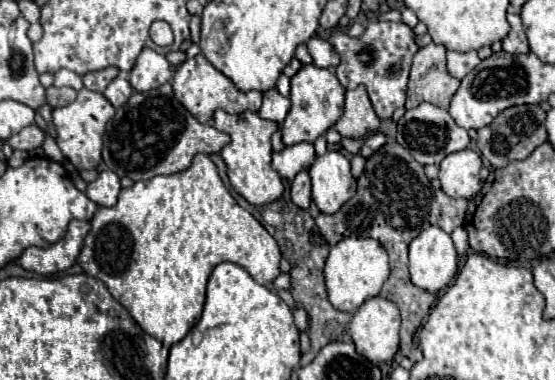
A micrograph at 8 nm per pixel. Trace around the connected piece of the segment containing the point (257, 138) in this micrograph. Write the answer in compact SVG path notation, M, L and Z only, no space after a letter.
M218 109L214 113L214 127L230 135L230 143L222 147L220 157L224 159L226 167L228 167L228 177L230 177L232 189L236 193L240 193L252 205L266 205L266 203L276 201L284 191L280 175L270 167L270 157L272 157L270 155L272 153L270 137L278 129L278 125L274 121L260 119L252 111L230 115L230 113Z

